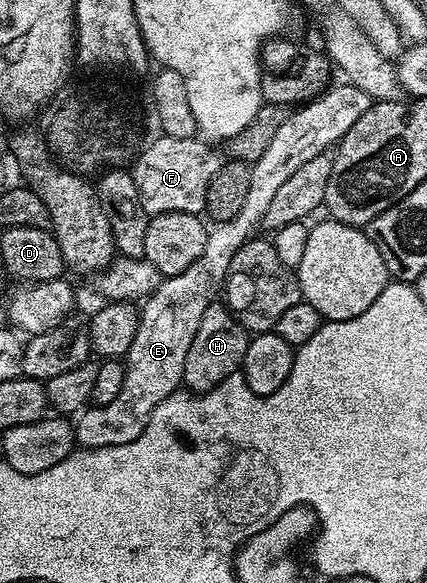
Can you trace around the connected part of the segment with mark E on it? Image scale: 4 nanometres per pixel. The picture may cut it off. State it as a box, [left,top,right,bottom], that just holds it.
[76,86,371,449]

